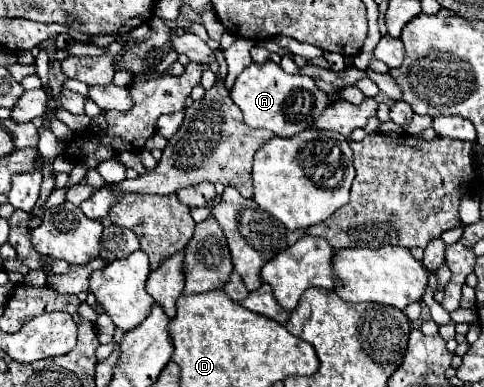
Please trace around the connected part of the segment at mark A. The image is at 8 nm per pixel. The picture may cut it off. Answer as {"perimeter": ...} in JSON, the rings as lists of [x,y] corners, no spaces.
{"perimeter":[[[267,61],[263,65],[251,63],[247,69],[243,69],[235,79],[231,99],[243,111],[245,125],[269,129],[279,137],[291,137],[293,133],[309,129],[329,105],[327,95],[315,85],[311,77],[289,75],[273,61]]]}

